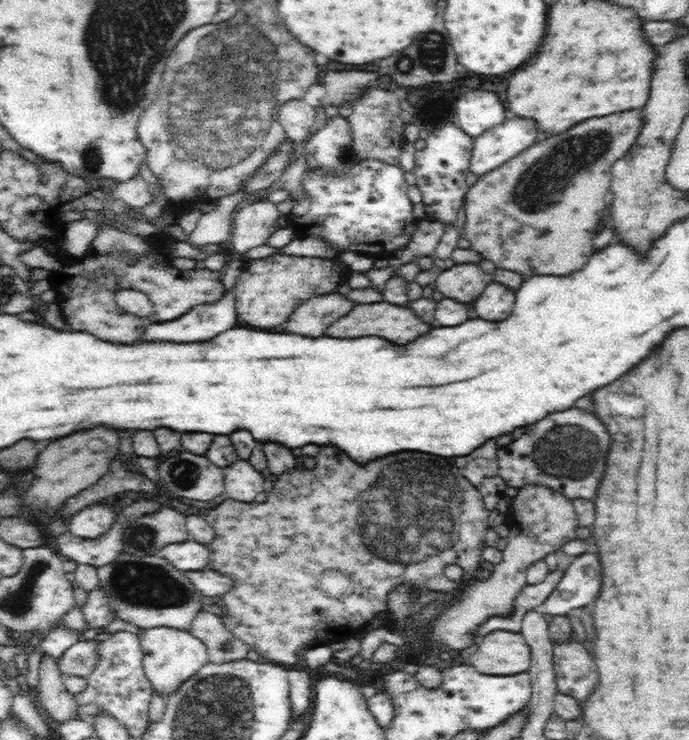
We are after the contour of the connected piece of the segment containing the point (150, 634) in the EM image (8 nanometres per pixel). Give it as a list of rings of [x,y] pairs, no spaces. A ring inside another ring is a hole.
[[[158,626],[144,630],[140,635],[143,651],[143,671],[152,685],[153,692],[161,696],[171,695],[188,678],[196,674],[209,662],[208,649],[189,630],[178,630],[172,626]]]

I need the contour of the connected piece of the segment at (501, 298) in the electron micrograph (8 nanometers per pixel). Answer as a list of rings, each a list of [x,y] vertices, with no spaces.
[[[492,282],[484,294],[474,302],[474,312],[478,318],[498,322],[500,318],[508,318],[514,308],[514,290],[506,288],[500,282]]]

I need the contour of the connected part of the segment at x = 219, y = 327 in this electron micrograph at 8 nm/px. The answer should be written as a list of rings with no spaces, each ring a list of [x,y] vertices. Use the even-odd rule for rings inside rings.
[[[226,291],[219,301],[195,306],[180,318],[151,324],[144,332],[144,340],[206,342],[232,326],[236,326],[236,303],[232,291]]]

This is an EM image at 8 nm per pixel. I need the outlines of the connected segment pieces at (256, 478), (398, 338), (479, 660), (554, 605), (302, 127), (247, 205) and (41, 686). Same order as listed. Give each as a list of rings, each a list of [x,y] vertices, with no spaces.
[[[238,460],[224,467],[224,492],[228,499],[252,503],[254,498],[264,490],[264,477],[249,462]]]
[[[376,302],[376,304],[358,304],[356,308],[352,308],[352,312],[348,312],[344,318],[340,318],[332,326],[328,326],[326,336],[334,336],[334,338],[380,336],[380,338],[386,338],[386,340],[396,342],[396,344],[408,344],[408,342],[416,340],[418,336],[428,334],[430,330],[432,330],[432,326],[422,322],[410,308],[394,306],[388,302]]]
[[[496,630],[480,638],[468,664],[478,672],[491,675],[511,675],[528,672],[531,649],[521,633]]]
[[[580,539],[571,540],[563,544],[560,550],[568,556],[575,556],[574,562],[565,569],[560,583],[548,596],[548,599],[535,609],[538,613],[549,614],[553,617],[576,613],[579,608],[593,604],[598,599],[603,576],[600,557],[593,550],[592,539],[586,541]]]
[[[302,99],[280,104],[275,110],[275,119],[286,129],[286,137],[295,144],[309,137],[309,130],[316,122],[316,109]]]
[[[268,199],[246,201],[234,211],[233,230],[226,249],[242,256],[251,248],[267,244],[268,238],[280,228],[280,216],[276,203]]]
[[[42,654],[38,670],[38,692],[34,697],[43,717],[48,715],[58,723],[76,719],[77,701],[74,695],[66,690],[64,676],[55,658]]]

